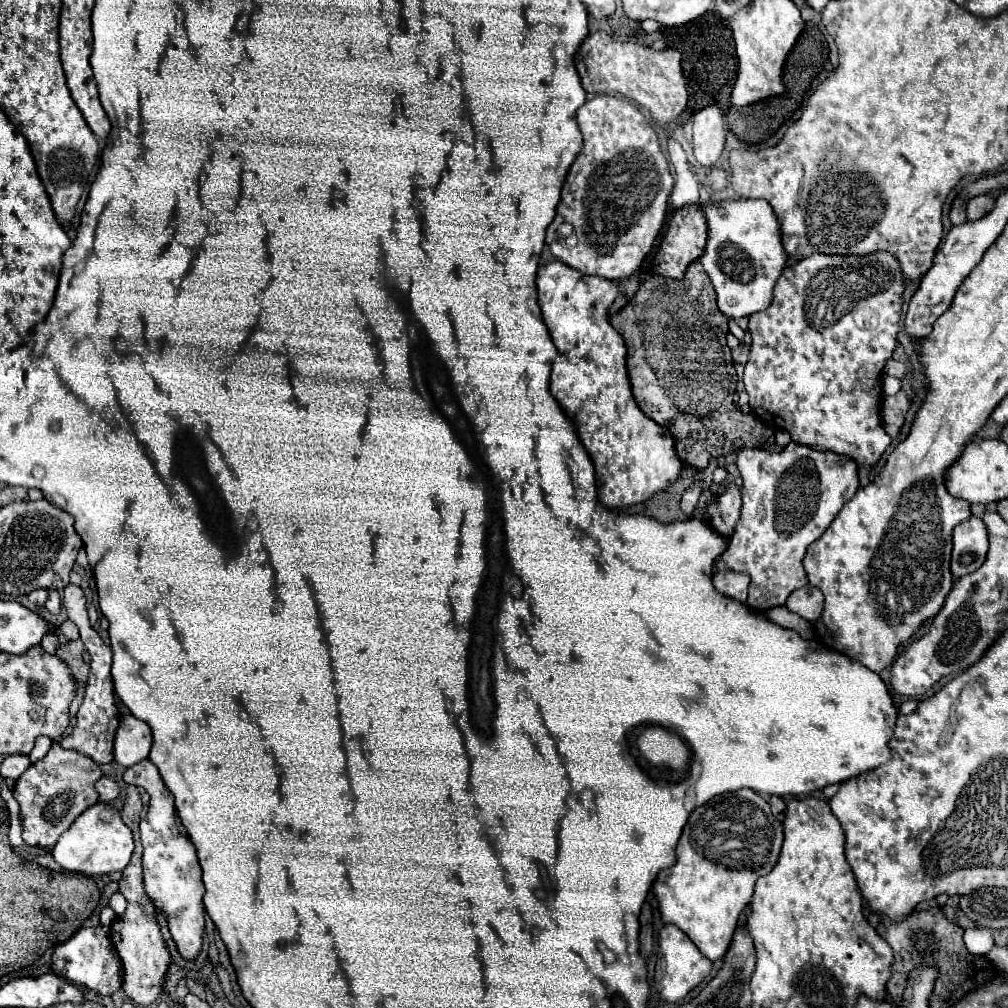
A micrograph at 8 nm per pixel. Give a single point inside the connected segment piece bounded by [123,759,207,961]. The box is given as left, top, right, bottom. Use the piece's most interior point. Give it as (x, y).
(171, 874)

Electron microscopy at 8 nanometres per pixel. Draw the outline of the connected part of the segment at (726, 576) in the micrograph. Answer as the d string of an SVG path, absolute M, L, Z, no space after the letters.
M719 571L713 575L713 585L719 593L733 597L737 601L747 599L747 587L749 587L749 575L737 573L737 571Z

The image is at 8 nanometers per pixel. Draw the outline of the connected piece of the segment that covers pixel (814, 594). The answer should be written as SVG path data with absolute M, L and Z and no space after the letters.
M805 585L791 593L785 607L807 621L817 621L823 613L823 593L813 585Z

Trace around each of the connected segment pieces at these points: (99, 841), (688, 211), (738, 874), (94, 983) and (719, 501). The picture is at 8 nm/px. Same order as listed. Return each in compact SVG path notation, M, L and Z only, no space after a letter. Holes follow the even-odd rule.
M95 803L87 811L83 811L71 827L59 837L53 847L53 859L61 869L85 875L105 875L123 871L133 855L133 835L131 829L123 823L121 813L109 803Z
M693 203L693 205L685 205L681 209L677 209L661 239L659 251L655 253L653 273L661 275L661 277L671 277L671 279L683 279L689 263L693 263L695 259L699 259L703 255L705 243L707 243L707 221L705 221L705 213L703 213L701 205Z
M753 789L725 793L719 799L711 799L705 805L697 807L689 815L687 825L683 827L677 845L677 863L673 867L663 869L653 887L663 921L677 925L709 961L721 959L729 949L741 913L751 903L755 881L775 867L781 853L781 845L783 823L773 817L769 803Z
M99 925L93 929L79 929L69 941L61 943L53 953L53 973L69 979L71 983L85 985L89 989L95 989L101 995L113 995L121 987L123 969L121 961L115 953L115 947L109 939L109 927Z
M727 485L723 495L715 497L709 509L713 509L709 525L721 535L731 535L731 529L735 527L735 521L739 519L739 509L741 509L739 489L735 485ZM715 517L721 517L721 521L715 521Z

